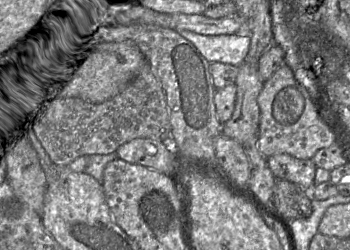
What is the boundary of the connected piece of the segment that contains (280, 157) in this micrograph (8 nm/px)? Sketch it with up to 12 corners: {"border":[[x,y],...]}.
{"border":[[288,154],[266,159],[276,179],[302,188],[312,186],[312,159]]}

